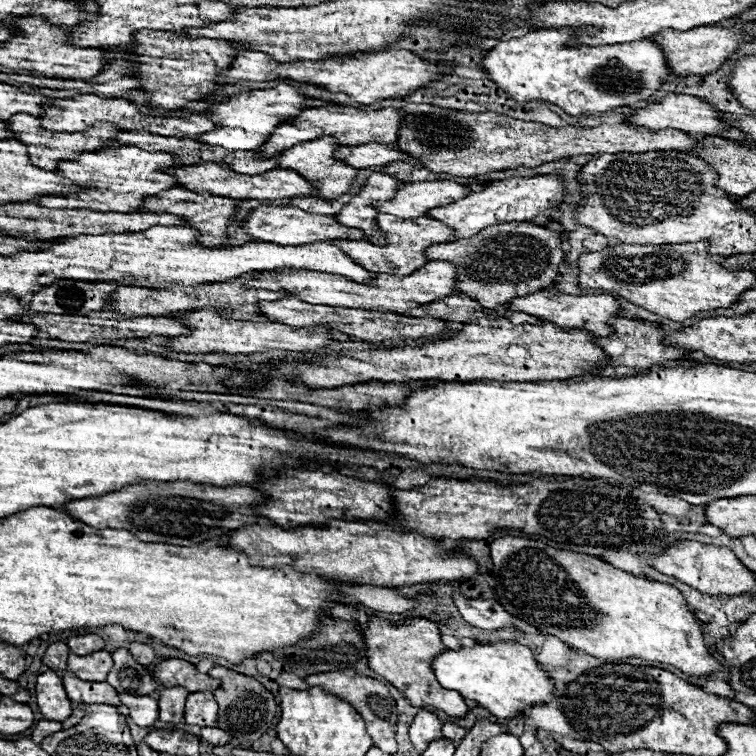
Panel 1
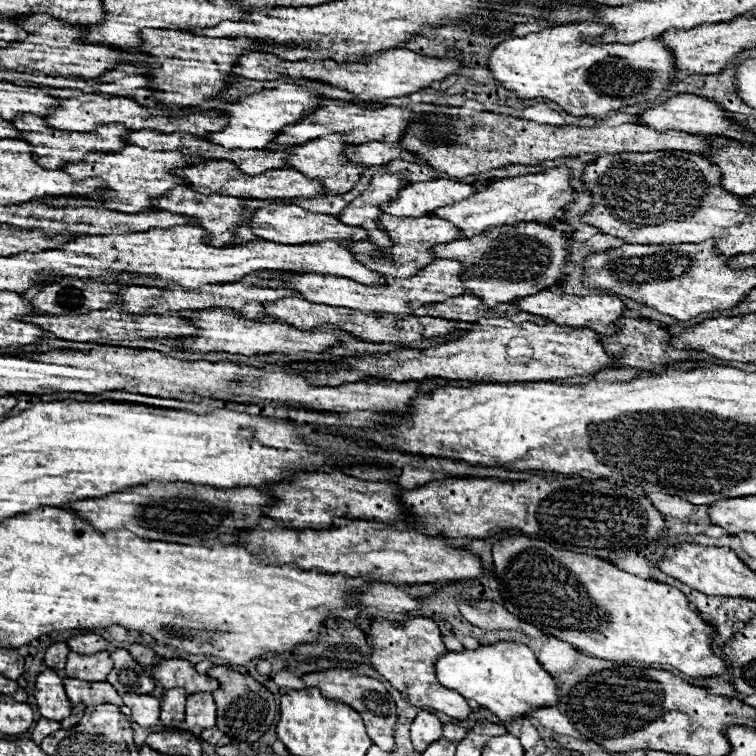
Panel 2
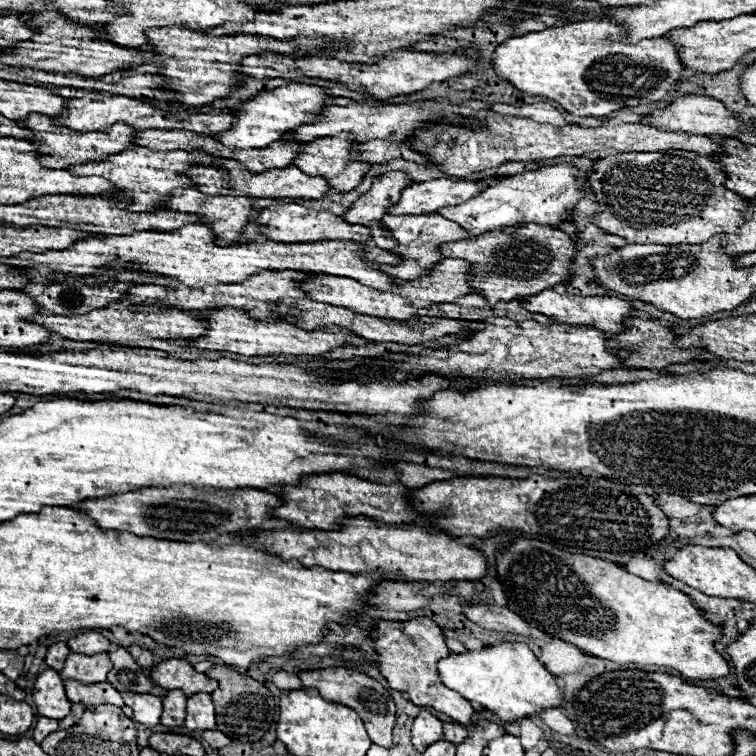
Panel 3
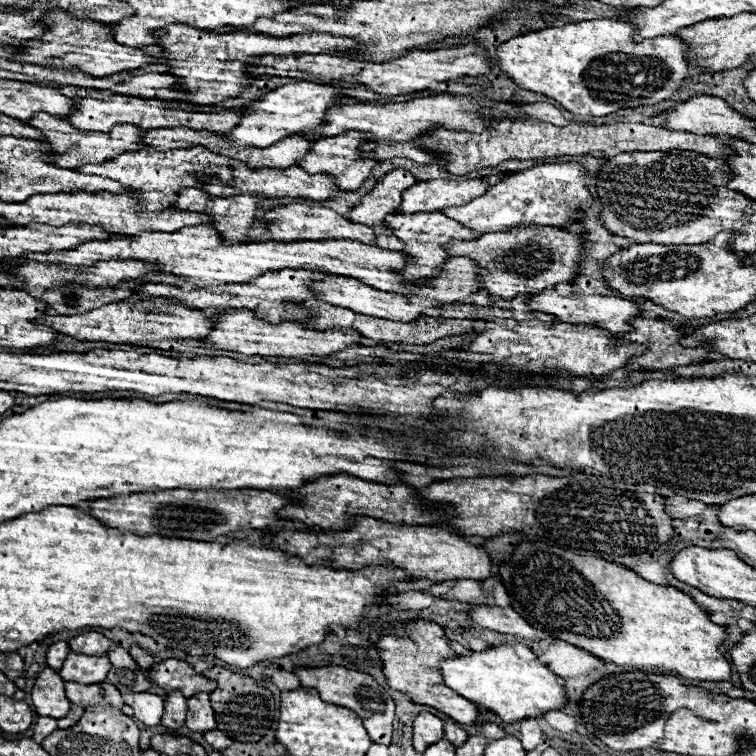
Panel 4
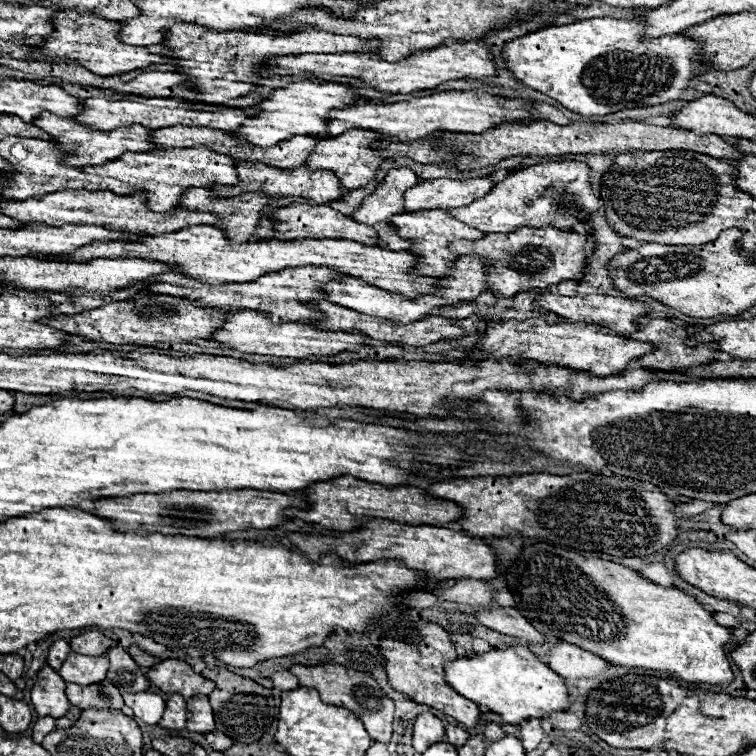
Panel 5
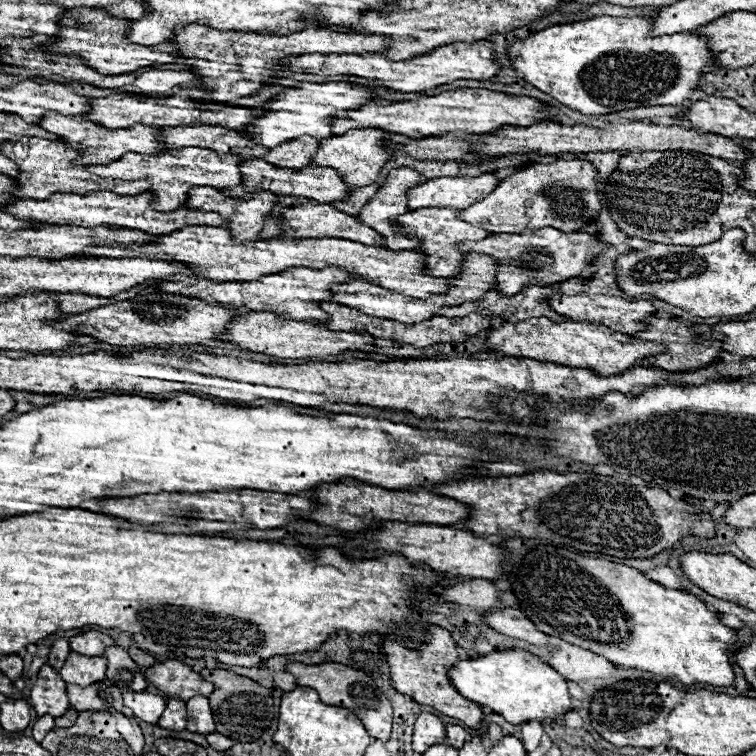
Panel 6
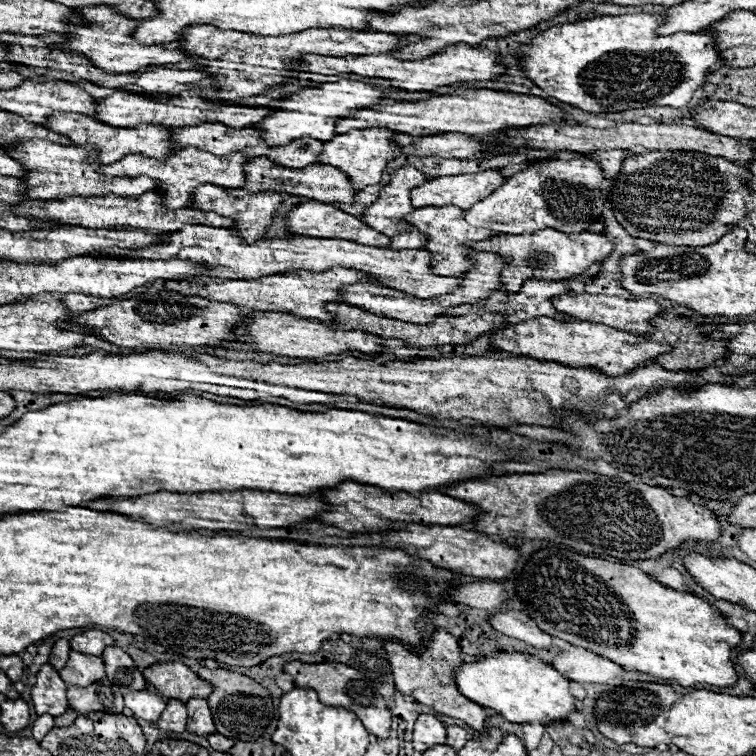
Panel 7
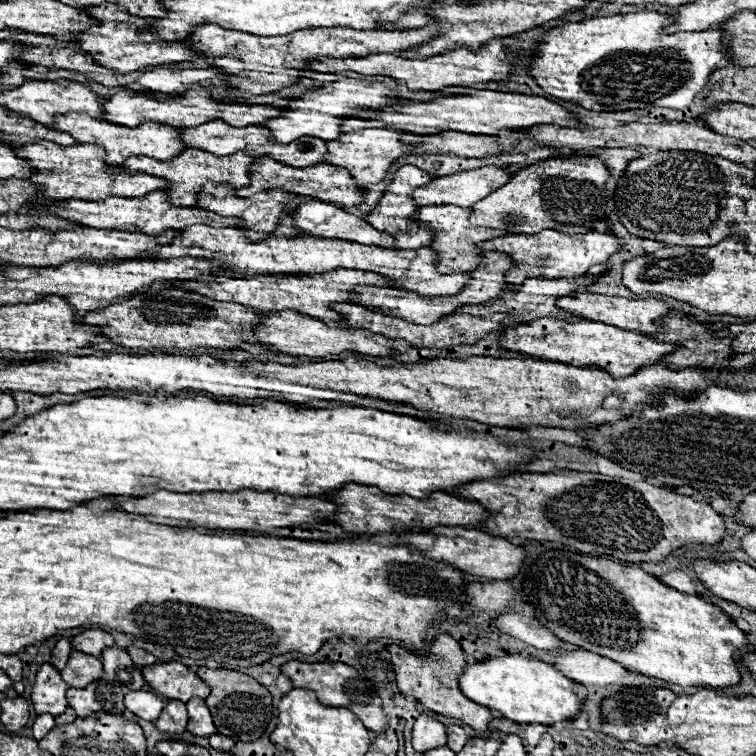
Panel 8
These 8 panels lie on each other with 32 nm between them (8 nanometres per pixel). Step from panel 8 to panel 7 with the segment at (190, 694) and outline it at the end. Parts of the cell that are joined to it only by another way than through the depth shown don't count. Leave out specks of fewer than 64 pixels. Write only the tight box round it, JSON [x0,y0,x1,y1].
[144,662,212,702]

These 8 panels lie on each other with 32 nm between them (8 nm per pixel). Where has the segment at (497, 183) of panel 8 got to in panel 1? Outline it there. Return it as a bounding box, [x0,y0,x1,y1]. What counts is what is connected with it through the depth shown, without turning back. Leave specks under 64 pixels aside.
[378,180,468,220]

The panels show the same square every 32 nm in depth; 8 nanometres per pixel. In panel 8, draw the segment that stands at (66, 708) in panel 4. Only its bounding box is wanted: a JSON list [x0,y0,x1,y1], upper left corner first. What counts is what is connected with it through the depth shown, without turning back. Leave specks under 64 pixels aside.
[32,664,68,714]

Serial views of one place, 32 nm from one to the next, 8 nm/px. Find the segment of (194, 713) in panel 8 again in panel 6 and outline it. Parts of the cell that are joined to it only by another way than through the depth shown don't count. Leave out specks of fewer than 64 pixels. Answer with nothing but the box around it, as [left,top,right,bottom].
[188,696,214,734]

